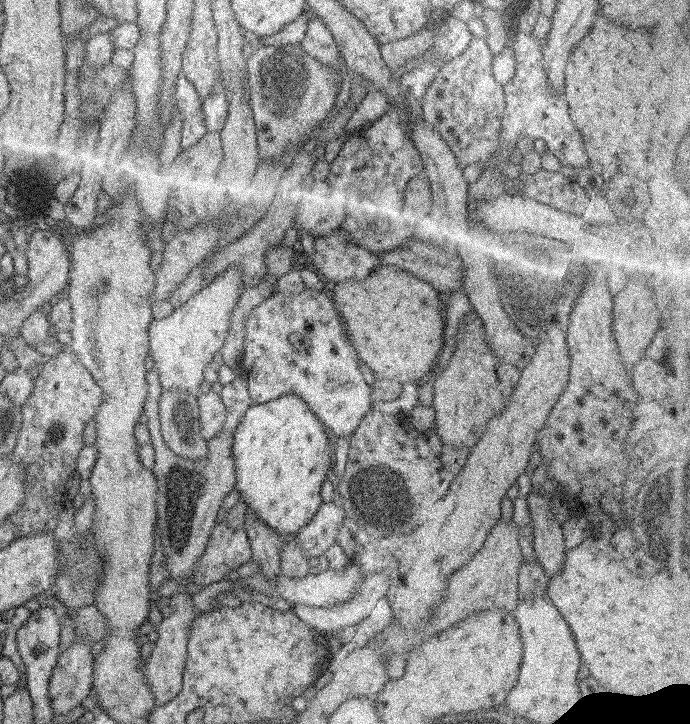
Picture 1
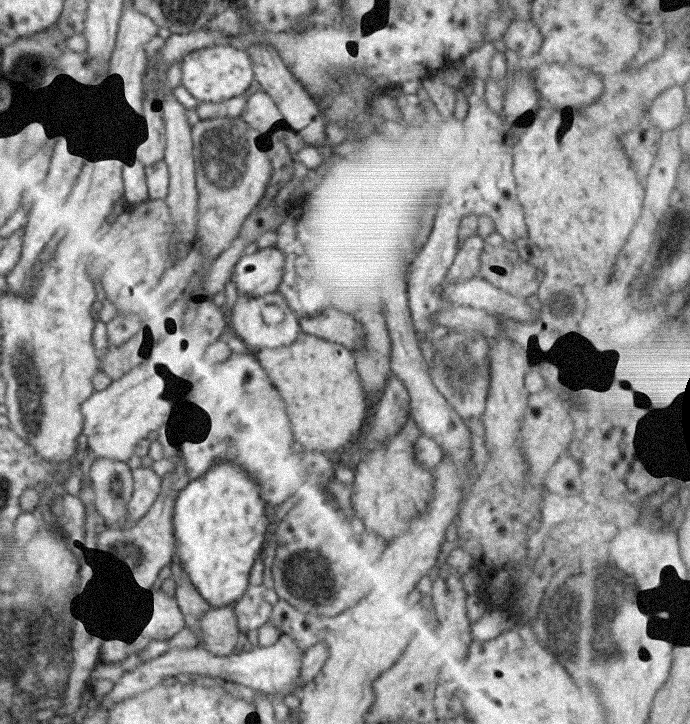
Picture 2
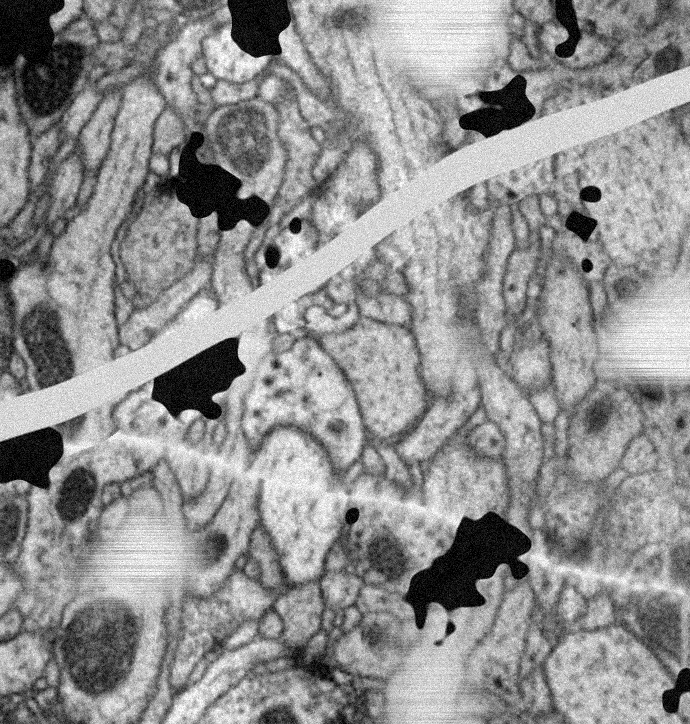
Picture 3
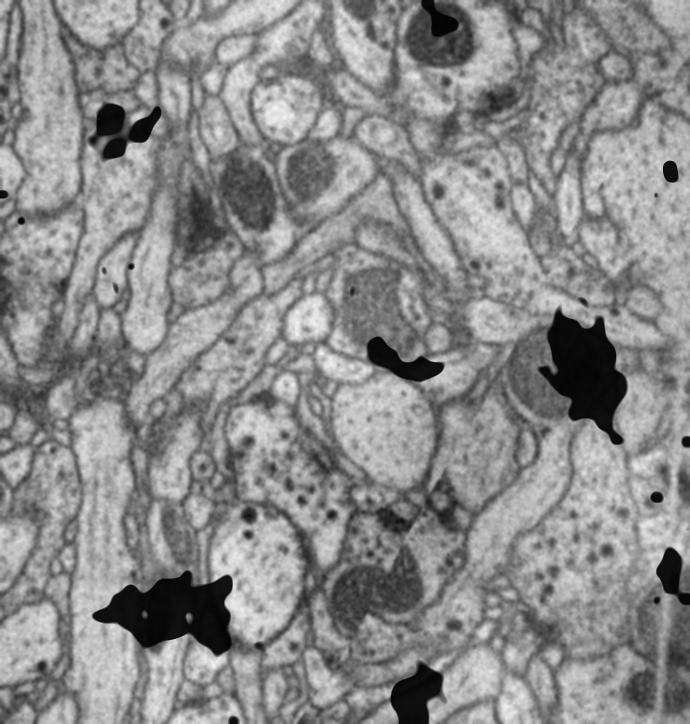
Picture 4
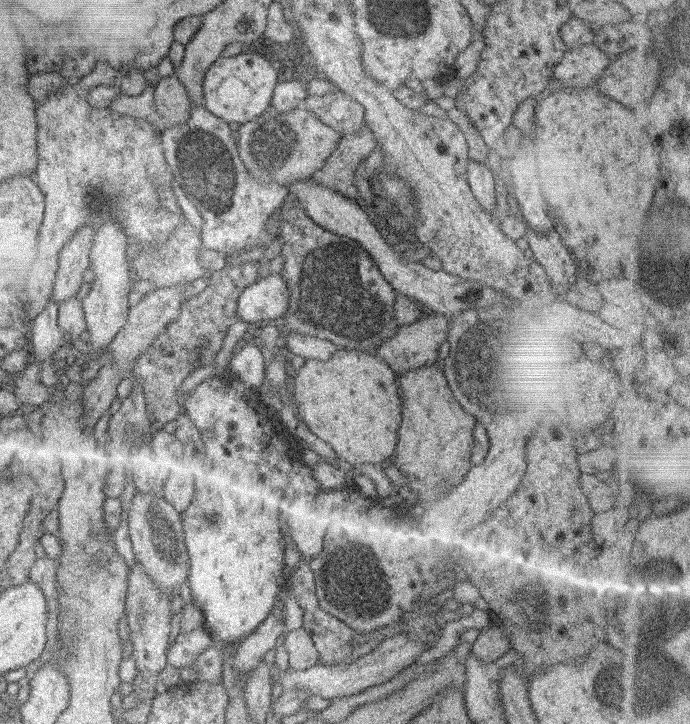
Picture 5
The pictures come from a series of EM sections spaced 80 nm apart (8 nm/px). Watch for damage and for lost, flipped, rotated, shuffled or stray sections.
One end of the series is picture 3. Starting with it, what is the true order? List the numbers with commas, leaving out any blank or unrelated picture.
3, 2, 1, 4, 5

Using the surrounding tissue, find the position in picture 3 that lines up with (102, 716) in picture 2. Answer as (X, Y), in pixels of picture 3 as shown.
(193, 713)

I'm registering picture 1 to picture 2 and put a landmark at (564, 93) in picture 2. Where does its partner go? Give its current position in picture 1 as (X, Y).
(617, 13)

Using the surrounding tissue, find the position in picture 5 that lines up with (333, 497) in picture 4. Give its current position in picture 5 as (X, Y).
(299, 474)

